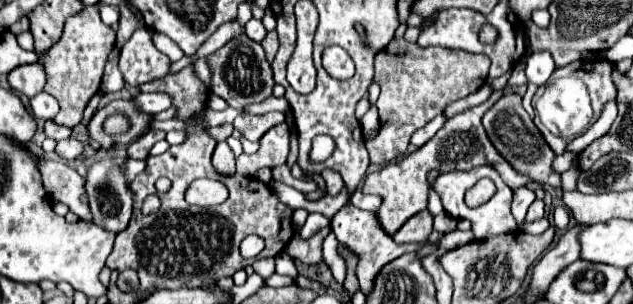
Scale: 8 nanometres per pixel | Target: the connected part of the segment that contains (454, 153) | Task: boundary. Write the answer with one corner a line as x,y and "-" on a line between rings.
522,57
516,67
512,69
512,75
508,79
508,85
504,89
498,89
486,103
478,105
478,107
472,107
472,109
466,109
454,117
450,117
444,127
420,149
416,149
414,153
402,157
400,161
396,161
394,165
386,165
384,169
376,171
376,173
370,173
368,179
364,181
364,187
362,191
364,193
378,193
382,195
384,203
378,211
378,219
384,227
386,233
394,235
402,223
424,211
426,209
426,203
428,203
428,191
430,191
430,183
428,183
428,173
432,169
440,169
440,173
448,173
448,171
456,171
456,169
474,169
474,167
480,167
480,165
492,165
500,177
504,179
504,183
512,189
518,189
522,185
526,185
530,179
526,175
520,175
518,171
514,171
510,167
510,163
494,149
494,145
490,143
490,139
486,137
486,131
482,127
482,115
510,89
510,87
520,87
520,85
526,85
526,75
524,75
524,61
526,57

